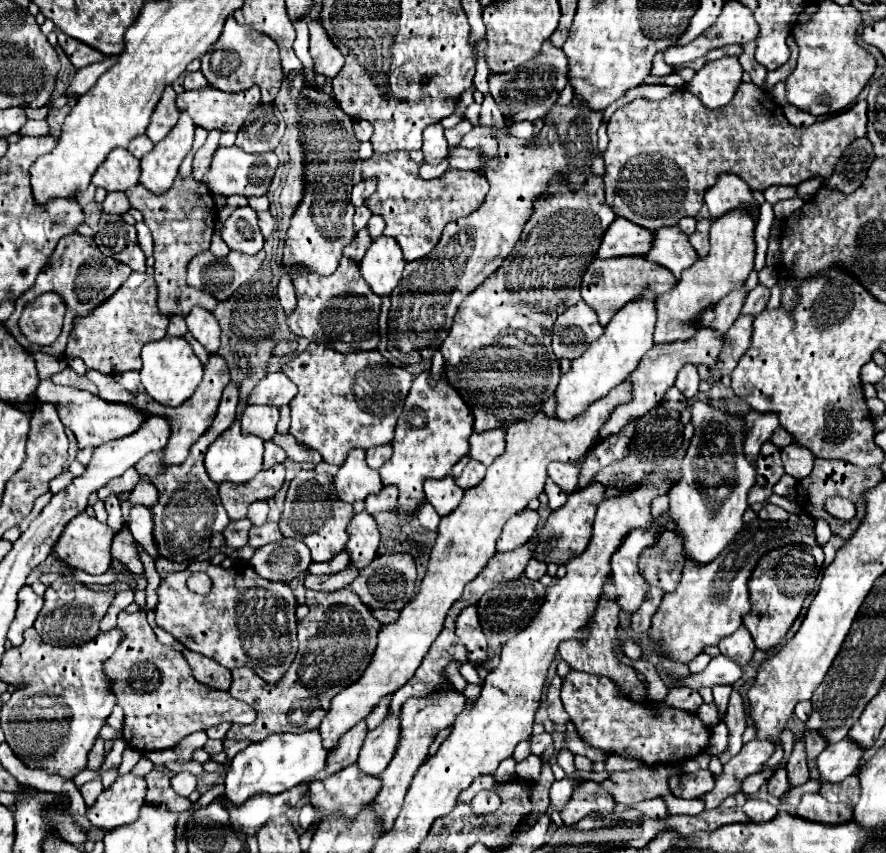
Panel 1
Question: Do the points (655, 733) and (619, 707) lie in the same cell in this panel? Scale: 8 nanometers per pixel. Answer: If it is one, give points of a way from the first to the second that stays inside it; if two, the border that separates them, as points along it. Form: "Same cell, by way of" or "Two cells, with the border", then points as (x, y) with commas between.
Same cell, by way of (636, 726)

